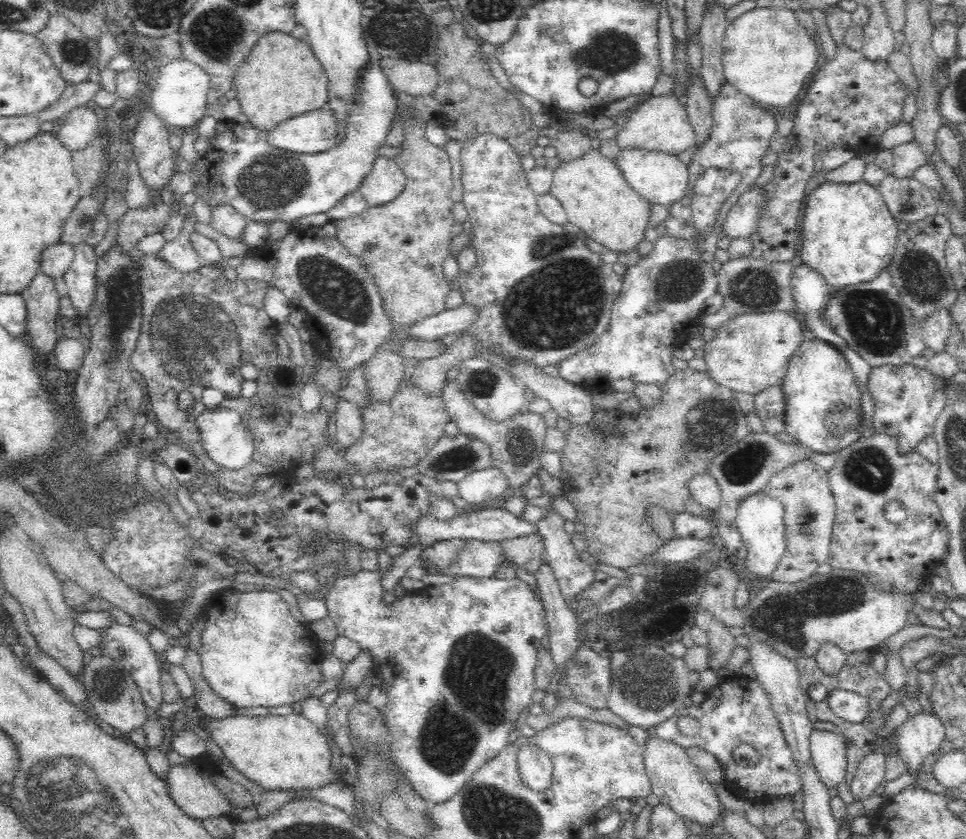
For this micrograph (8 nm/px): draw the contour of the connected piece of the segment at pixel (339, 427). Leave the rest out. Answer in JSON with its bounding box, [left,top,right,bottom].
[335,396,364,449]

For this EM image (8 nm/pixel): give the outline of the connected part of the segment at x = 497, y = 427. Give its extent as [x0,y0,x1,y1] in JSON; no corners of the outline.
[442,381,546,495]

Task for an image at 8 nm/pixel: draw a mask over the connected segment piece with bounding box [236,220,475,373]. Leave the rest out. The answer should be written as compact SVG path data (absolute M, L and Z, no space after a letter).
M331 220L322 226L292 228L280 242L270 243L269 241L259 247L250 247L236 272L238 279L254 279L279 288L289 300L289 304L303 312L305 328L313 334L315 347L318 348L321 356L332 359L338 370L348 373L360 368L364 362L368 362L374 356L380 346L394 342L396 338L441 340L446 334L460 333L475 317L475 309L462 304L456 308L446 308L438 314L422 318L407 327L396 325L392 321L392 317L388 315L388 311L384 309L384 301L374 278L366 271L362 260L352 256L340 244L337 239L336 227Z

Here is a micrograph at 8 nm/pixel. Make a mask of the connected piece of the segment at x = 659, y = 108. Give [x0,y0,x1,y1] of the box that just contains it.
[614,96,694,156]

